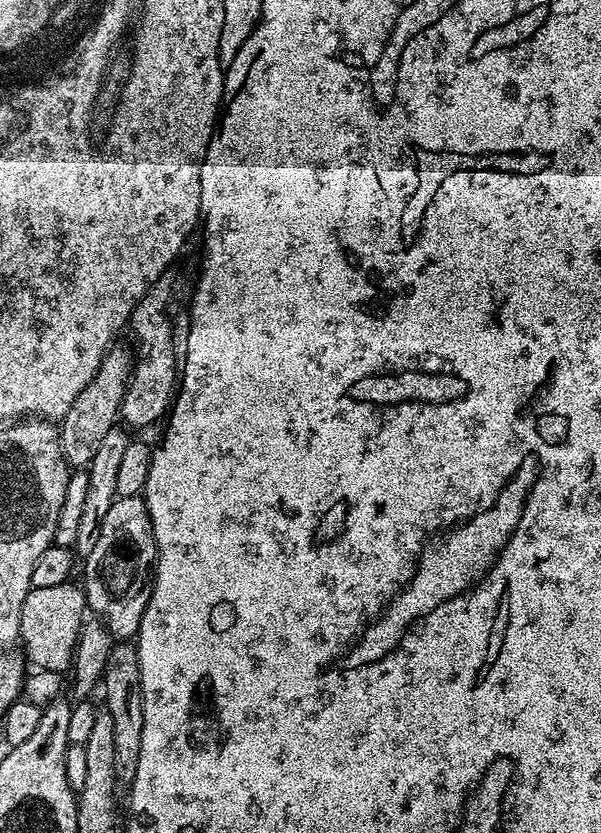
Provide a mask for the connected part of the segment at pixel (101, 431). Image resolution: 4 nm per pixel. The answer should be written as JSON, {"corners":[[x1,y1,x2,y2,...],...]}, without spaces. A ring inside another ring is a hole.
{"corners":[[113,346,109,348,98,366,94,378,86,386,86,390,82,390,82,394,78,394,78,398,74,398,74,406,70,406,64,419,59,421,60,451,70,469,87,469,94,454,98,454,99,446,106,439,106,434,110,434,110,430,117,427,122,398,128,389,129,380,132,379,133,367,134,352,131,347]]}

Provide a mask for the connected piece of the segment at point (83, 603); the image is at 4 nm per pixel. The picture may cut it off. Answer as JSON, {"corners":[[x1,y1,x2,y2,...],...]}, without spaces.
{"corners":[[69,582,58,586,42,586,29,590,26,594,26,602,22,602,22,626,20,627,19,643,24,644,23,655,33,669,50,670,61,674,67,673,71,669,72,655,76,652,76,643,80,637,80,629,84,626,87,608,88,598,84,595,83,587,79,583]]}

